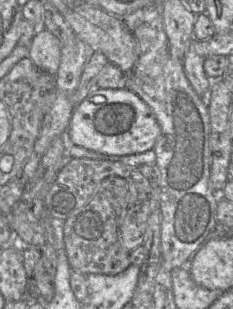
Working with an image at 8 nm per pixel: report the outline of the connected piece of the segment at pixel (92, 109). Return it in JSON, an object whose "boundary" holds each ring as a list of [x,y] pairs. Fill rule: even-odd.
{"boundary":[[[97,89],[77,105],[66,131],[69,144],[107,155],[132,155],[153,149],[160,128],[151,108],[134,92],[124,89]]]}

